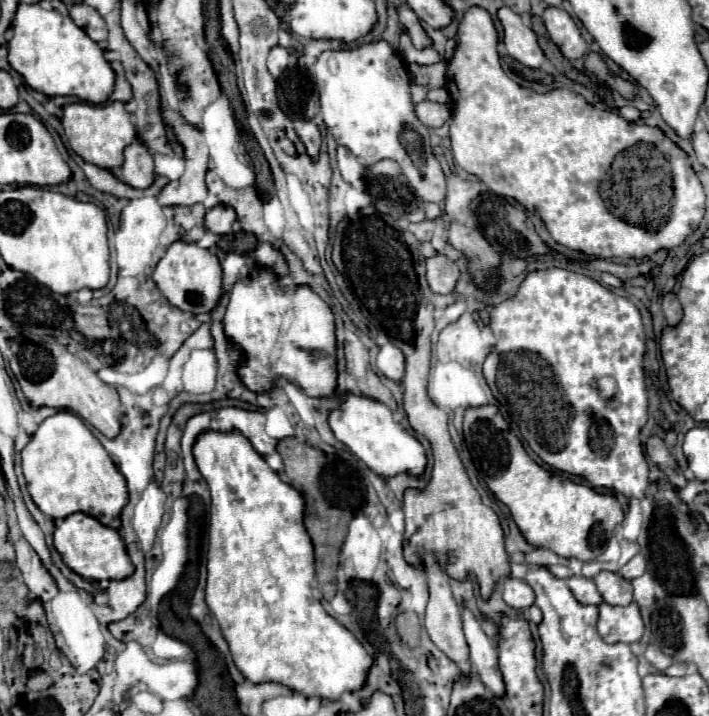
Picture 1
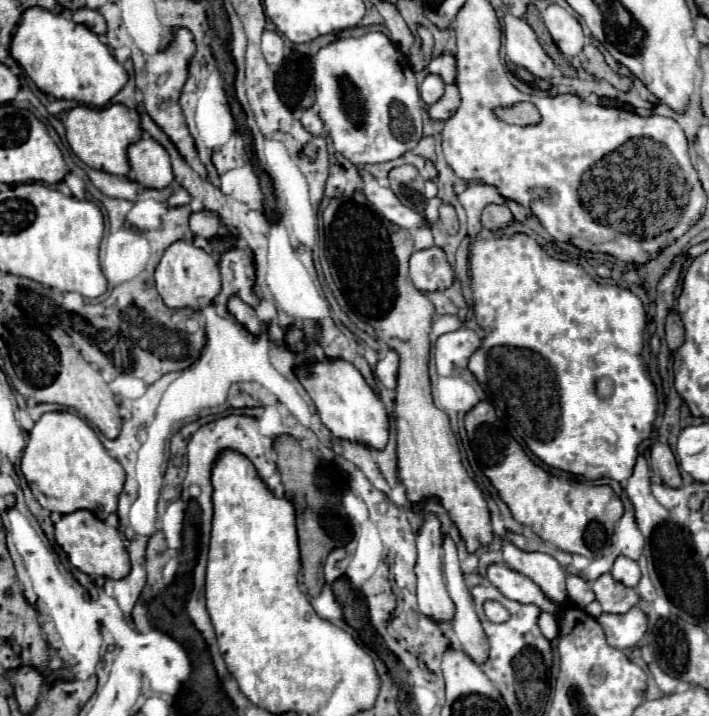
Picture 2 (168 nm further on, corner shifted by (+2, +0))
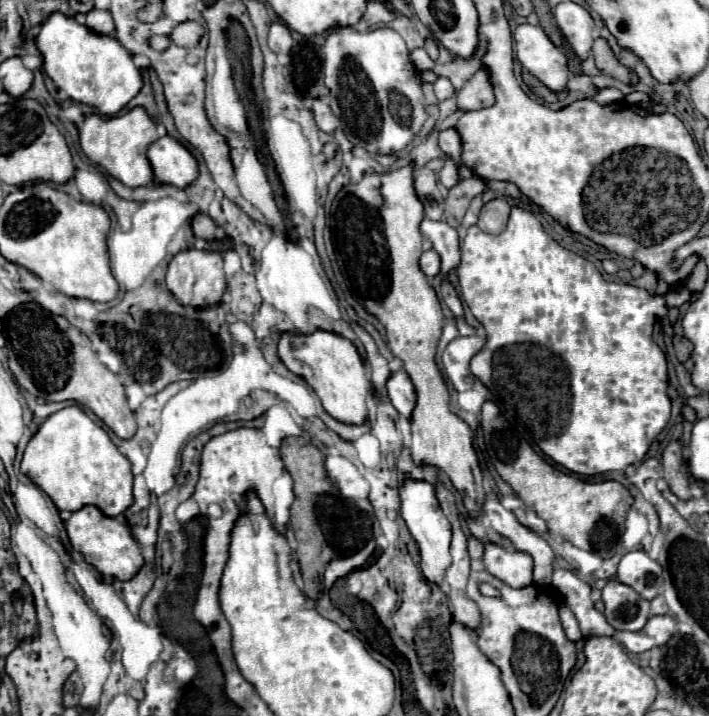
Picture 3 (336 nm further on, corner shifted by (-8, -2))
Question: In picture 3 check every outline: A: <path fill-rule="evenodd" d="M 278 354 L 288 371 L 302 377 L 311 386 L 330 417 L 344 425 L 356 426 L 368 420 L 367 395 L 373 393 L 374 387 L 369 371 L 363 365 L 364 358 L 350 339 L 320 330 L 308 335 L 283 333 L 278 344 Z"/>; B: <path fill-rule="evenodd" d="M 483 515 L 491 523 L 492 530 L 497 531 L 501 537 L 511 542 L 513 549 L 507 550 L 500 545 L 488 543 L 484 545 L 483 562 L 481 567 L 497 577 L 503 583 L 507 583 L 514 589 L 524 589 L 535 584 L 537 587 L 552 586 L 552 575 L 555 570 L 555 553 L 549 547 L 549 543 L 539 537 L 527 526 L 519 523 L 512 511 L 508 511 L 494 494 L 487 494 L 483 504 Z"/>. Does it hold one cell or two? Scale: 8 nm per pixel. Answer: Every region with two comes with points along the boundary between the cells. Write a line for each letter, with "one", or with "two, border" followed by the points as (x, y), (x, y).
A: one
B: two, border (513, 549), (526, 552), (532, 558), (534, 583)

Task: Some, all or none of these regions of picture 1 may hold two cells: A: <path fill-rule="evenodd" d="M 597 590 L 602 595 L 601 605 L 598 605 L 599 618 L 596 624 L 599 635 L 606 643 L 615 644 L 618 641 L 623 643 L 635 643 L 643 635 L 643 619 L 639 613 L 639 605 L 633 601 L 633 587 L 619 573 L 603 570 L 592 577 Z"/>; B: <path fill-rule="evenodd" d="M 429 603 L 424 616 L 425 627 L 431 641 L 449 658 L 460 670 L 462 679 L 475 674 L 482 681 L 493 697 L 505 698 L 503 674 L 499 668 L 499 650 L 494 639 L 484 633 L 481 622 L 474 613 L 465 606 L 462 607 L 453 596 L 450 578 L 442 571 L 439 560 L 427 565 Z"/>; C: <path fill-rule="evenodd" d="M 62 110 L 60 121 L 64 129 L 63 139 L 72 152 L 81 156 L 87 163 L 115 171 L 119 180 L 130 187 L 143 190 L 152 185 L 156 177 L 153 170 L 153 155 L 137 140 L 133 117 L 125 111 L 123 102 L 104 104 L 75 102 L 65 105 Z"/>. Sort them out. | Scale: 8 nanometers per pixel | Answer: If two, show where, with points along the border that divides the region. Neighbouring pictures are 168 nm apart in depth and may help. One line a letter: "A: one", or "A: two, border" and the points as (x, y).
A: two, border (602, 602), (613, 605), (631, 603)
B: two, border (461, 606), (463, 633), (472, 673)
C: two, border (136, 140), (123, 150), (123, 160), (114, 170)

